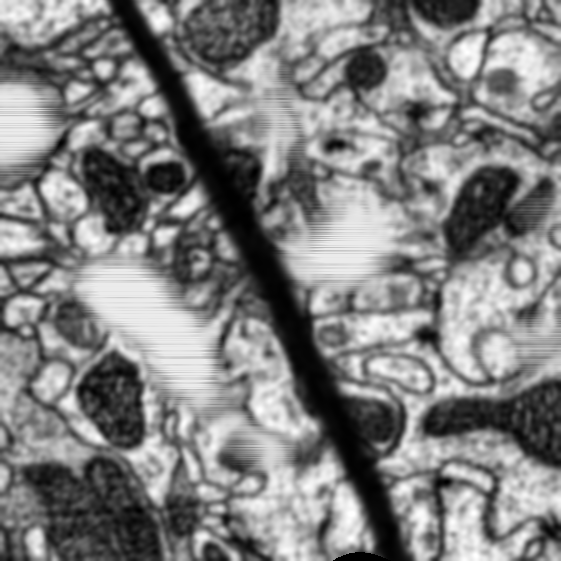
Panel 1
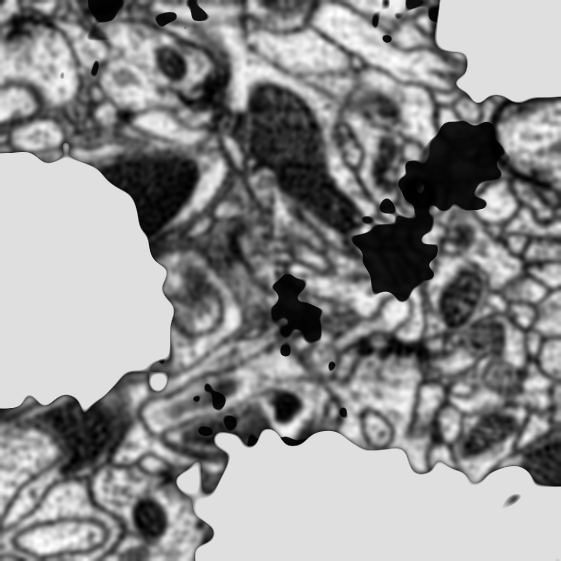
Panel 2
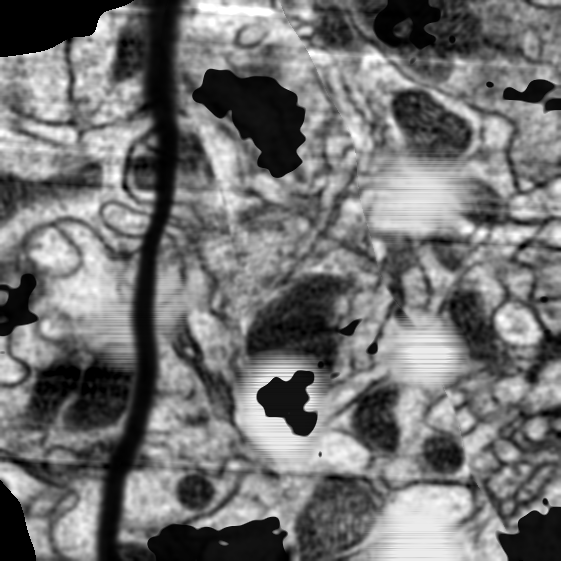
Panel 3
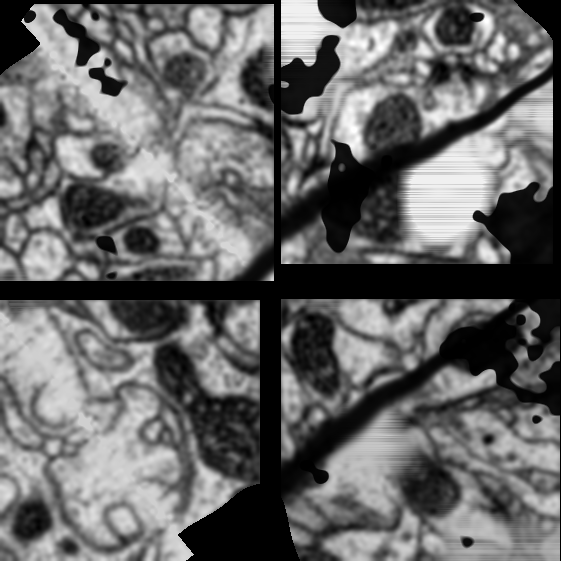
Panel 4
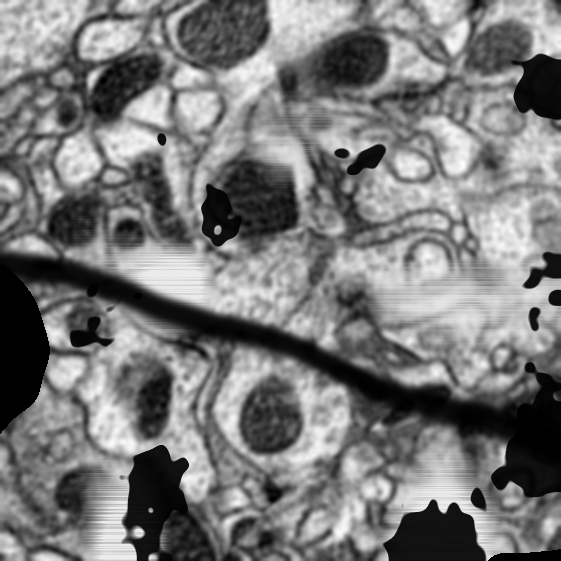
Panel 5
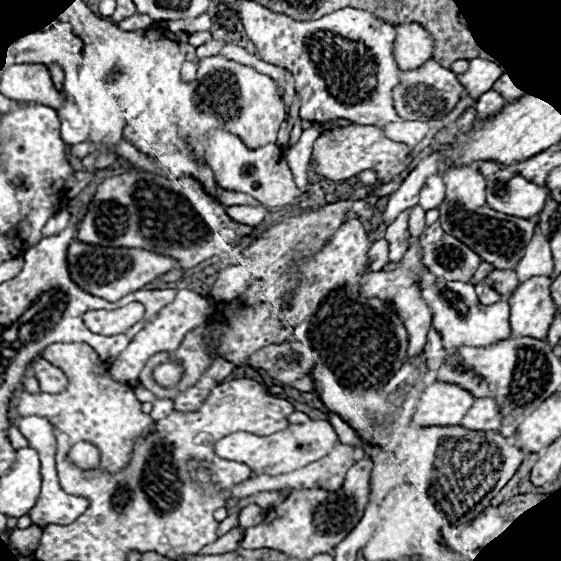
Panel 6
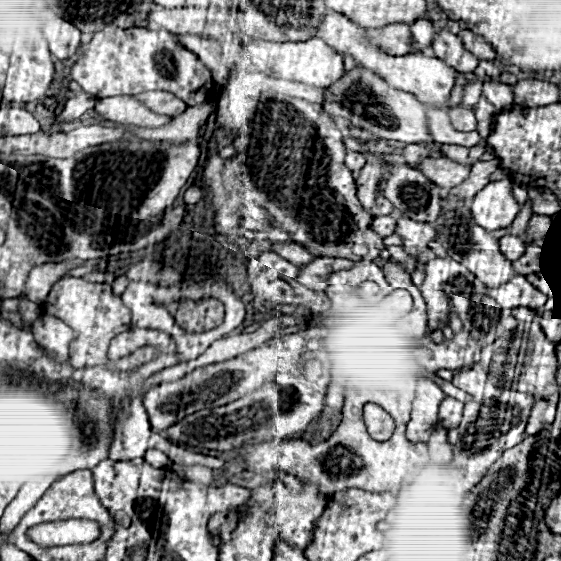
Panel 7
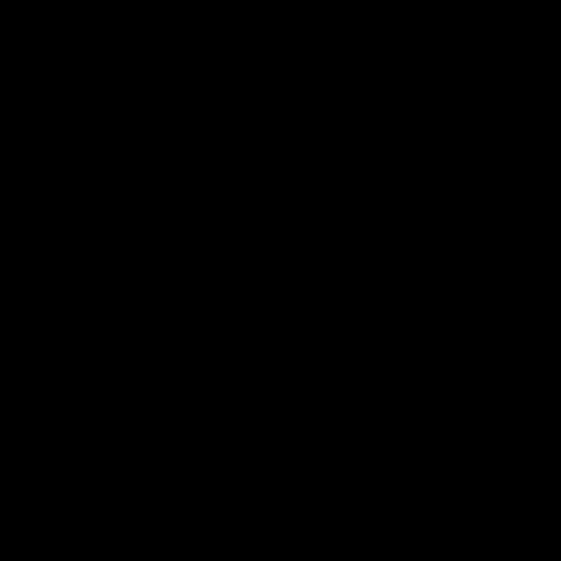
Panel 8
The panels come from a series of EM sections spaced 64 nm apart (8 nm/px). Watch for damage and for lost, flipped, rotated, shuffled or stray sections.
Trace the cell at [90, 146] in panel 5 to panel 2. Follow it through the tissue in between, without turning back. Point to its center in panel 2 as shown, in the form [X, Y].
[351, 31]

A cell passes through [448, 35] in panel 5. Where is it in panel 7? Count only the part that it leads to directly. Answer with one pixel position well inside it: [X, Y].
[64, 38]

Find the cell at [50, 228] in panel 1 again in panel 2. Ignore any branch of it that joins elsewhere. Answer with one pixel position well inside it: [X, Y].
[517, 244]

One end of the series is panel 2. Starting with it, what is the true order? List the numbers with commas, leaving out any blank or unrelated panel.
2, 7, 3, 1, 6, 4, 5

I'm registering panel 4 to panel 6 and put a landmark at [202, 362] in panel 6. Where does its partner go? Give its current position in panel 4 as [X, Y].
[25, 384]

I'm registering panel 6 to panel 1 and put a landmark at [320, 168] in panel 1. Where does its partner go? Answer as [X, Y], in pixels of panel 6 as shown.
[303, 423]

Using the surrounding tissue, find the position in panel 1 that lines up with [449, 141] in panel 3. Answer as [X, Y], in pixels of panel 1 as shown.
[96, 389]

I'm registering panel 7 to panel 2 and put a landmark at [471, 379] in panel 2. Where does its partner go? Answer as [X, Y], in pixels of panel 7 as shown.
[474, 373]

